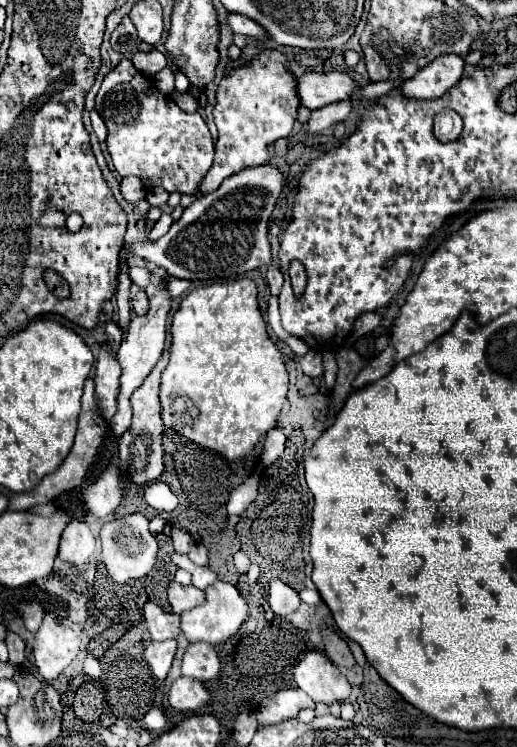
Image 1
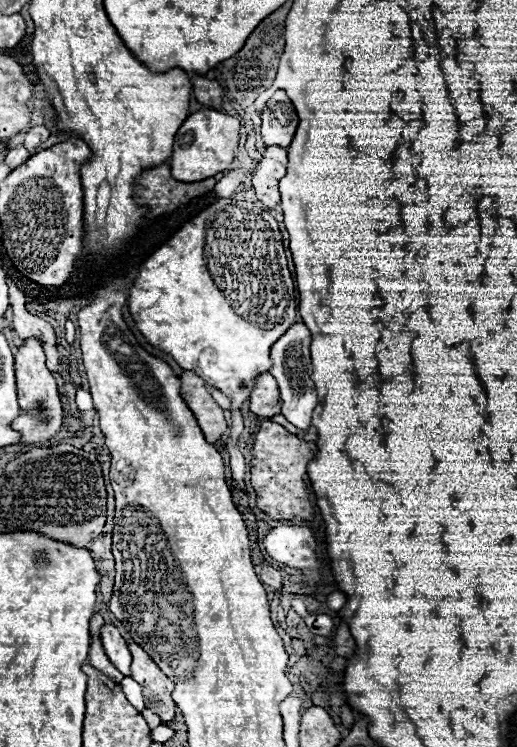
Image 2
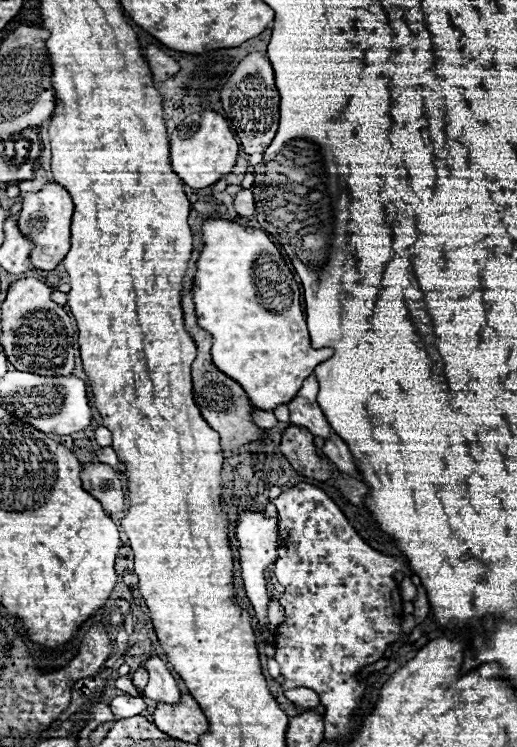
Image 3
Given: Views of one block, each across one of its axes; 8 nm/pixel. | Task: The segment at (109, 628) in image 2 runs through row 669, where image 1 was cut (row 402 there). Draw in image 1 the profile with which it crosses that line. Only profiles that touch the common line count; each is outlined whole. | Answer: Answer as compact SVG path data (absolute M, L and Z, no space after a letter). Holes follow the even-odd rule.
M162 280L160 288L156 290L156 294L150 298L150 310L146 316L136 316L130 322L128 328L128 336L126 340L120 344L118 350L118 360L122 366L122 376L120 376L120 392L118 392L118 410L116 416L110 424L112 432L120 432L124 434L124 430L130 426L130 418L132 418L132 410L130 410L130 394L142 384L142 380L148 376L148 372L154 368L154 364L158 362L162 350L164 350L164 340L166 340L166 318L170 312L170 296L166 292L166 280Z

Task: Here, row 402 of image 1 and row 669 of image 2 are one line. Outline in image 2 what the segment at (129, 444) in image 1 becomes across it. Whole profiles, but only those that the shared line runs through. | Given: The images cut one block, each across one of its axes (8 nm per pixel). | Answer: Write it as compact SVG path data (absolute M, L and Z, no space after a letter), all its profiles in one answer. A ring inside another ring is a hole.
M128 642L128 648L134 658L130 676L142 686L146 708L158 714L162 722L170 722L174 718L174 702L172 702L174 682L162 674L156 662L136 642Z

